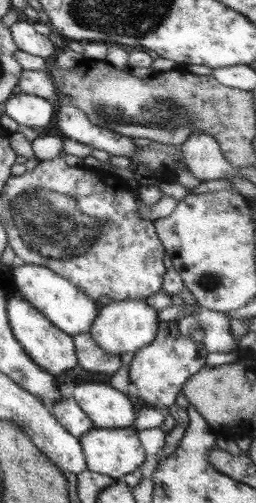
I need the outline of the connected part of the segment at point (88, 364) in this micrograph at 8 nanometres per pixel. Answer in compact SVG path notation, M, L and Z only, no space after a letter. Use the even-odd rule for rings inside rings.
M88 331L73 334L71 337L77 364L84 370L102 372L106 376L112 376L121 367L119 356L110 355L97 346Z

